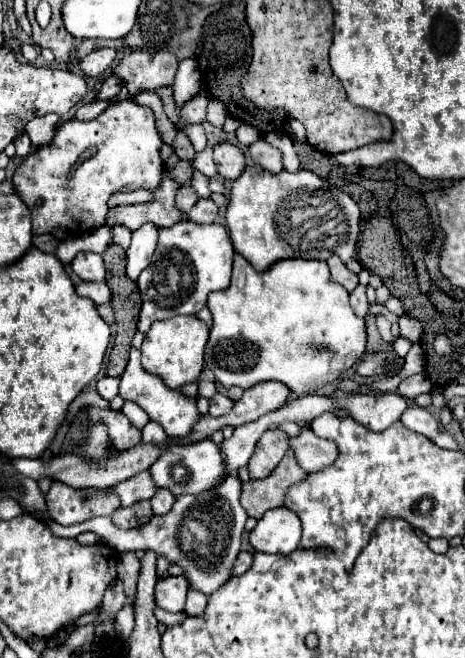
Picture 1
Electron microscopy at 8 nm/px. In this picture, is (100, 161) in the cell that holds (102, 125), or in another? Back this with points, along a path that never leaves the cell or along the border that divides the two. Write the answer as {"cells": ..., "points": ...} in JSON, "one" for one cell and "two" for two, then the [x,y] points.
{"cells":"one","points":[[119,138]]}

